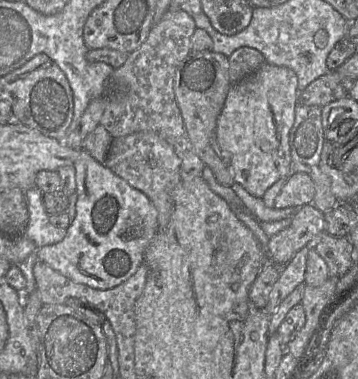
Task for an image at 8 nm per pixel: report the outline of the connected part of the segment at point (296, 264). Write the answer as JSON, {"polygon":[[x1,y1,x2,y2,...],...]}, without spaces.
{"polygon":[[309,246,301,248,286,265,281,266,280,275,272,288,267,305,262,309,266,314,271,315,296,286,304,283,309,249]]}

